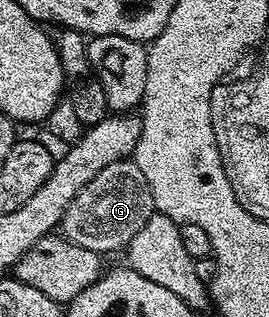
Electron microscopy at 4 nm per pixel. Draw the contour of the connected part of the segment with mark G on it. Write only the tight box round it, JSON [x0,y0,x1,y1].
[62,159,157,254]

